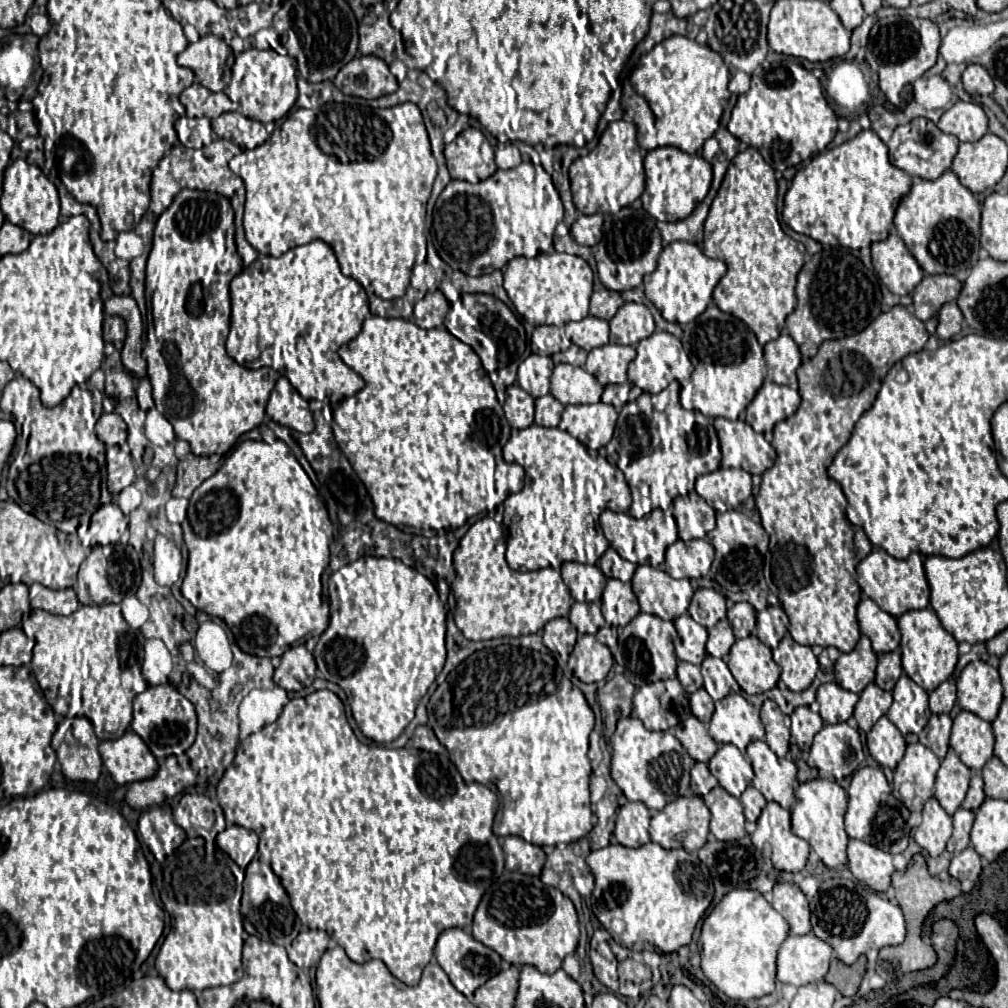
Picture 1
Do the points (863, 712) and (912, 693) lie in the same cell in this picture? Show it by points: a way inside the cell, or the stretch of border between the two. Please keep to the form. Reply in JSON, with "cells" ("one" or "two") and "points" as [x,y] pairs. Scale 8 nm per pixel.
{"cells":"two","points":[[886,715],[886,712],[888,712],[893,702],[893,696],[891,691]]}

